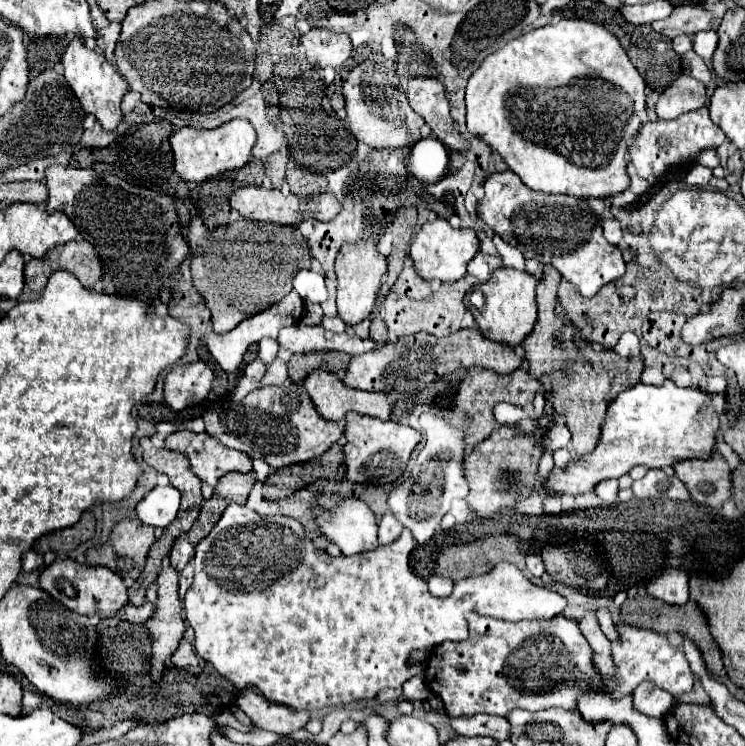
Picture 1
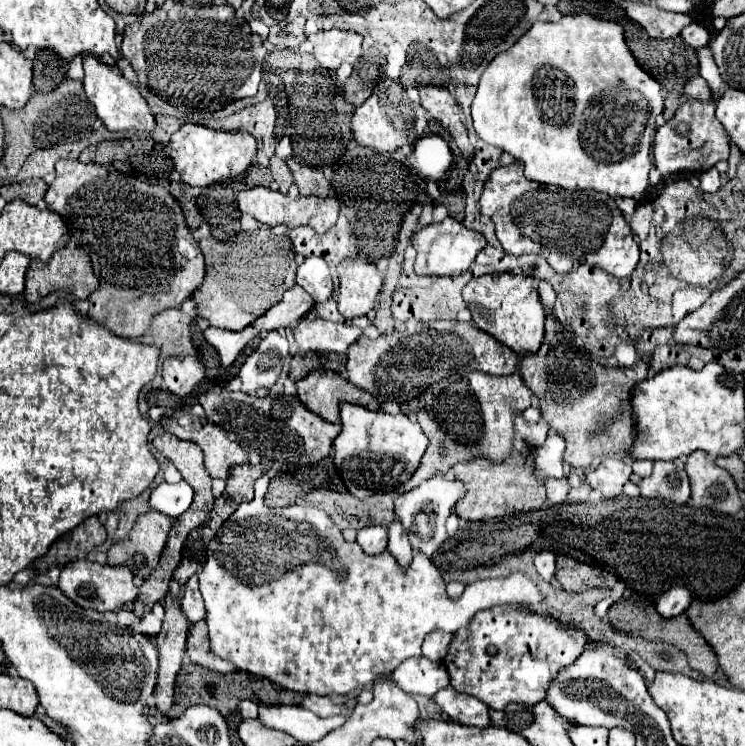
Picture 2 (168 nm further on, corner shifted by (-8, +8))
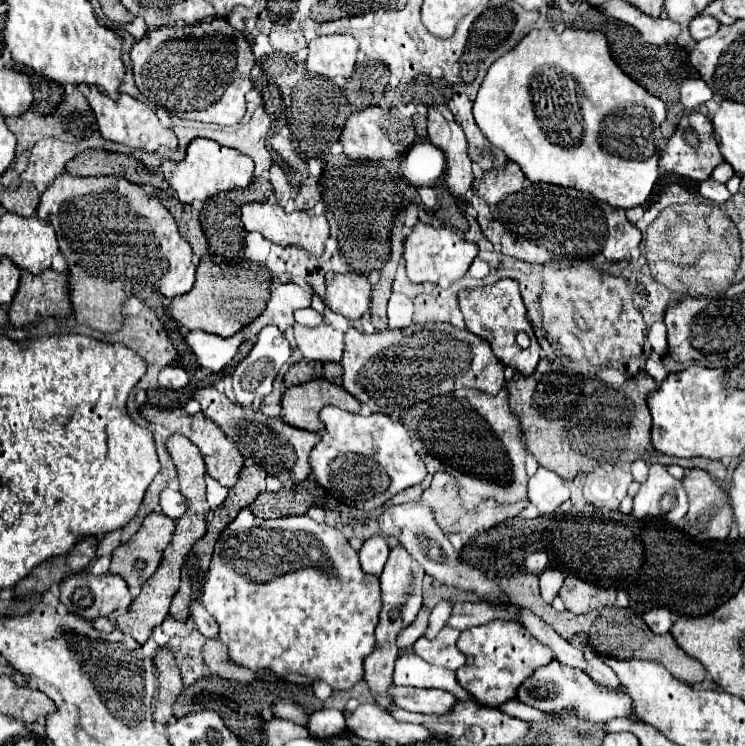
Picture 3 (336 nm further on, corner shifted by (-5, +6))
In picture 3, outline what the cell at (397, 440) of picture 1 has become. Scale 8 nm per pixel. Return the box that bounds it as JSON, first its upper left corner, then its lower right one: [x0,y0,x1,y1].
[310,405,426,509]

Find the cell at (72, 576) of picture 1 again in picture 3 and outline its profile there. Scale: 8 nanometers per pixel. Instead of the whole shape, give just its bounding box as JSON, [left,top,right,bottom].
[60,571,132,621]

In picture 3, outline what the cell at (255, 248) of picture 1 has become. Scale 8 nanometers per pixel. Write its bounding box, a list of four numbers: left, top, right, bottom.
[168,257,270,337]

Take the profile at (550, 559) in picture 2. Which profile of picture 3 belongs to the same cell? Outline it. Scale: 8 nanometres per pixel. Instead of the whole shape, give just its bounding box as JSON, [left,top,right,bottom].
[540,569,564,605]

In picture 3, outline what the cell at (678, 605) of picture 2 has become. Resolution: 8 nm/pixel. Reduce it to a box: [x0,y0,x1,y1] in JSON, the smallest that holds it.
[642,607,672,635]

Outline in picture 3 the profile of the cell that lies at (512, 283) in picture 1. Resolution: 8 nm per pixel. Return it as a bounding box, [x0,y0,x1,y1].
[458,279,540,375]

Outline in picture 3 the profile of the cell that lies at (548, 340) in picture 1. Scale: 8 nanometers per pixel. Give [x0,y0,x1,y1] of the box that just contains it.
[506,359,726,481]

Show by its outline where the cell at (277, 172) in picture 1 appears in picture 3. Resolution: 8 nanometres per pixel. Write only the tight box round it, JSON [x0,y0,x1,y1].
[268,164,288,195]

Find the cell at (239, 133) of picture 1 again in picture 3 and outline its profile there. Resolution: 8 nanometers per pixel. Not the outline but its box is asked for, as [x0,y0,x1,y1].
[160,139,254,205]

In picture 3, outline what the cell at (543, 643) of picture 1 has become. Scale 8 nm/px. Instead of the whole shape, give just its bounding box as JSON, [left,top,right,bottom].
[456,619,554,707]

